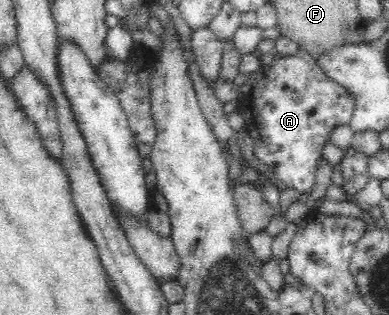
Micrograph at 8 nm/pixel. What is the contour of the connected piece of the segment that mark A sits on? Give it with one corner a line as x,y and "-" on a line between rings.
304,49
291,56
278,54
275,58
266,59
253,76
239,86
237,103
236,111
242,115
245,121
244,130
253,140
256,159
266,165
278,181
296,189
300,194
310,192
314,187
322,151
331,140
332,131
338,128
338,125
349,123
355,104
347,89
328,79
318,67
317,60

